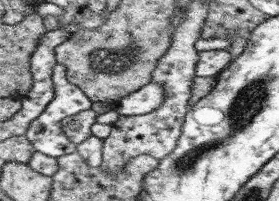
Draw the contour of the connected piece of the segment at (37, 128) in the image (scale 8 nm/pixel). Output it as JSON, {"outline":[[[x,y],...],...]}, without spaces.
{"outline":[[[57,63],[52,73],[51,79],[53,82],[54,98],[48,103],[48,106],[46,106],[39,118],[36,118],[28,126],[28,130],[24,135],[32,143],[36,151],[58,158],[63,157],[64,154],[77,152],[77,145],[70,142],[70,139],[62,130],[62,120],[73,114],[78,114],[83,110],[90,109],[93,102],[80,90],[79,86],[68,82],[66,67],[64,65]]]}

